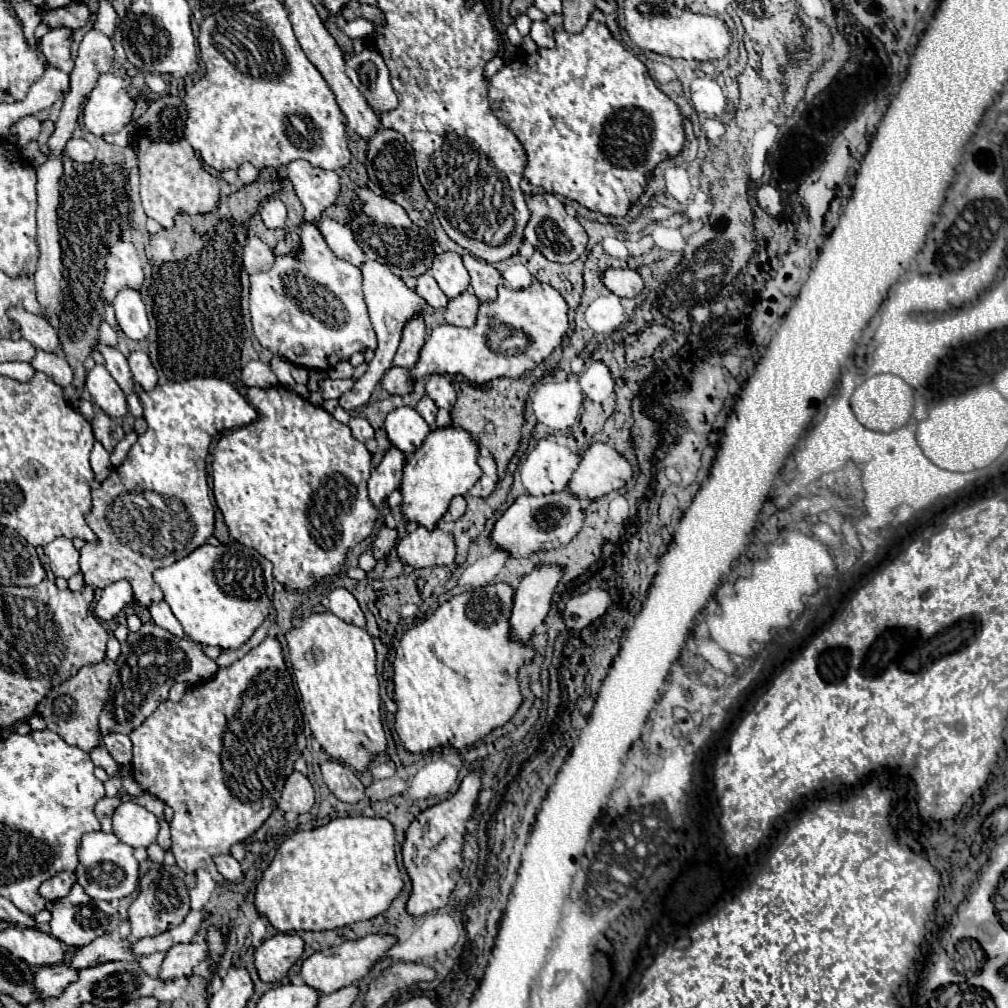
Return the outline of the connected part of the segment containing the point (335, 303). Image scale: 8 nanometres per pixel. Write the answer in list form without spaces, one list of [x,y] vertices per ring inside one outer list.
[[[302,221],[300,223],[300,245],[298,245],[298,251],[292,251],[288,255],[282,255],[282,257],[276,257],[274,259],[274,265],[270,271],[262,271],[262,273],[254,273],[250,275],[250,315],[252,315],[252,327],[254,327],[254,335],[258,337],[260,345],[268,351],[272,351],[274,355],[278,357],[284,357],[288,359],[290,363],[294,365],[302,365],[306,369],[330,369],[334,367],[338,361],[346,361],[352,357],[352,353],[356,351],[366,351],[368,347],[376,347],[376,333],[372,329],[372,323],[370,323],[370,317],[366,313],[366,303],[364,303],[364,295],[362,295],[362,277],[360,277],[360,269],[354,267],[354,265],[348,265],[346,261],[340,261],[328,247],[326,247],[326,241],[322,237],[322,233],[318,231],[318,227],[314,223],[308,223],[308,221]]]

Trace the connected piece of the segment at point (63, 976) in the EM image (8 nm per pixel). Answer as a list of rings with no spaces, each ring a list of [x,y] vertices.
[[[66,963],[60,965],[50,965],[50,967],[40,967],[34,973],[34,989],[40,995],[40,999],[48,997],[60,997],[64,989],[76,981],[76,971],[68,967]]]

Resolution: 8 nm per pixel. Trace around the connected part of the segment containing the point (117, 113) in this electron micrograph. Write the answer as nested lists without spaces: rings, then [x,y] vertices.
[[[100,75],[96,87],[86,99],[86,105],[80,109],[80,119],[88,133],[100,137],[124,129],[134,107],[126,85],[130,85],[130,79],[124,75]]]

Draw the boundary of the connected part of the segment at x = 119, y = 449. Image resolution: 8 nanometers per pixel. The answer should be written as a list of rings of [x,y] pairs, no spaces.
[[[132,431],[132,433],[128,433],[116,447],[114,447],[114,451],[112,451],[112,455],[110,455],[110,461],[112,461],[112,465],[116,467],[116,465],[120,465],[122,461],[124,461],[124,457],[126,457],[126,453],[128,453],[128,449],[134,445],[134,441],[136,441],[136,433]]]

